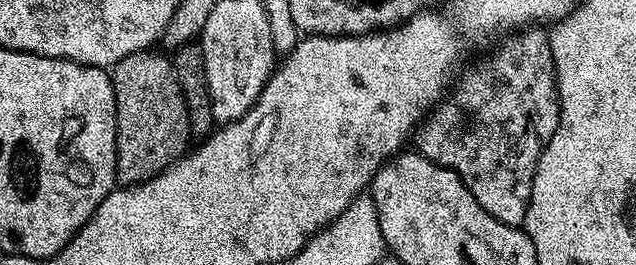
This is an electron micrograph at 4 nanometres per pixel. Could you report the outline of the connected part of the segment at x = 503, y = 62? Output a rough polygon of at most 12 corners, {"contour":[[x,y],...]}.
{"contour":[[549,32],[460,73],[415,148],[525,222],[561,121]]}

